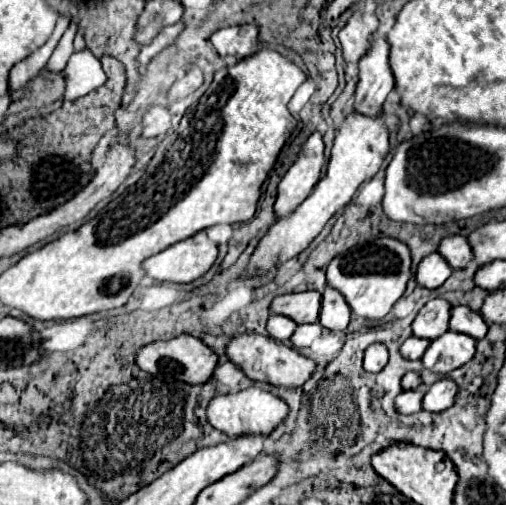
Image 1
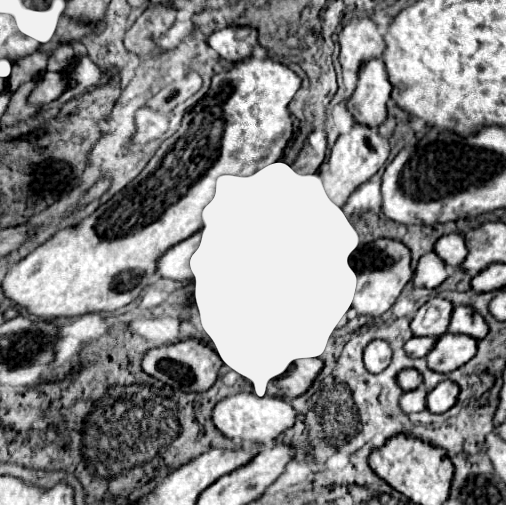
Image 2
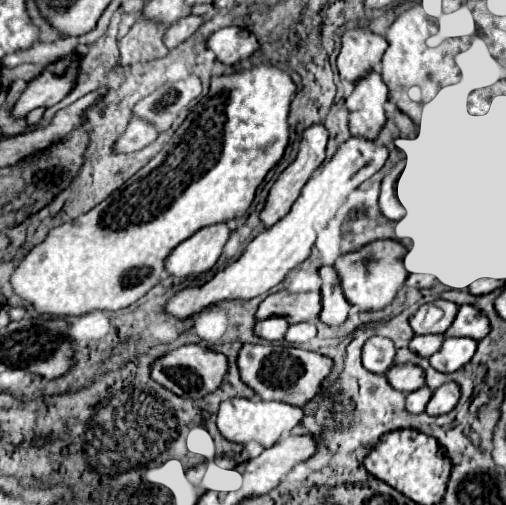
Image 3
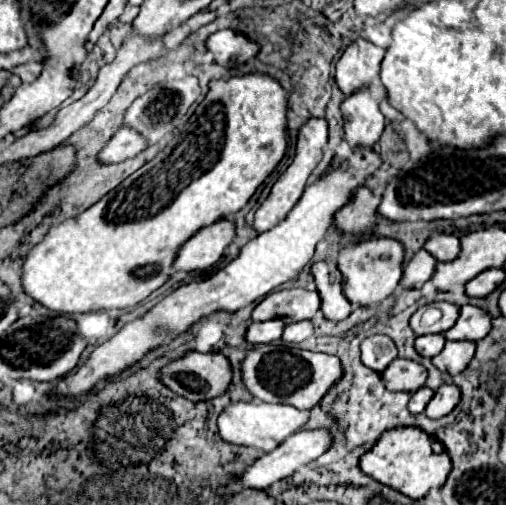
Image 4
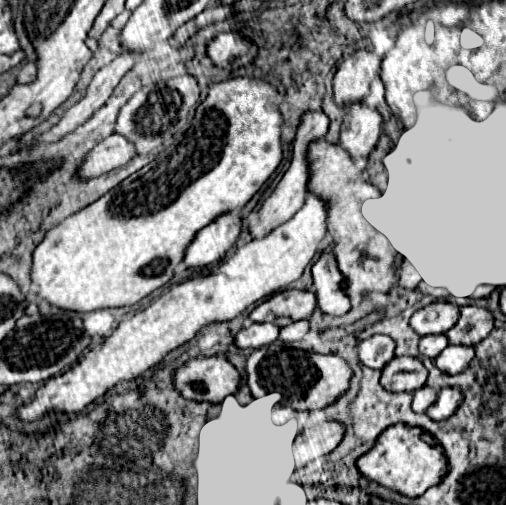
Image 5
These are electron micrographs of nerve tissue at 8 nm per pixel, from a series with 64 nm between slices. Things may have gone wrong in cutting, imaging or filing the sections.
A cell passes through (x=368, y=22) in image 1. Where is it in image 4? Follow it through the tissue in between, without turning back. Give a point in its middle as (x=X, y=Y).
(x=361, y=64)

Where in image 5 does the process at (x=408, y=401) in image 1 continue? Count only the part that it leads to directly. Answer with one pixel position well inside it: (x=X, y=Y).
(x=423, y=399)

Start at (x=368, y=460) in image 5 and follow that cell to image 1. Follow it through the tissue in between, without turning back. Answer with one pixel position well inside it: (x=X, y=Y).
(x=428, y=477)

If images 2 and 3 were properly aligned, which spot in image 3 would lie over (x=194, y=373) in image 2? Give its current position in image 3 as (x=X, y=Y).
(x=194, y=373)

